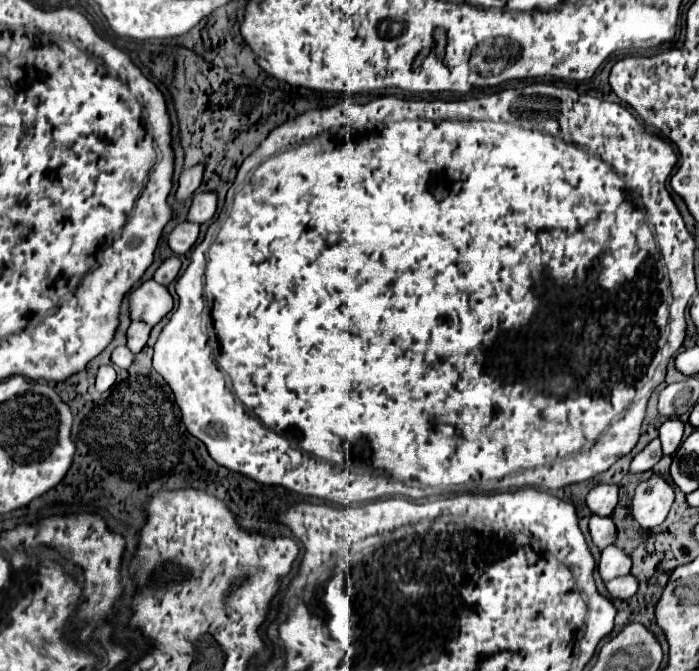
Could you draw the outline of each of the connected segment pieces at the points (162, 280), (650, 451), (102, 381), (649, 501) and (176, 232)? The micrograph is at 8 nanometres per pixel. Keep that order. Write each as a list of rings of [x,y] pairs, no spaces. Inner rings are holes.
[[[172,256],[172,258],[162,262],[162,266],[154,274],[154,280],[162,286],[168,286],[172,280],[176,280],[178,272],[180,272],[180,260],[176,256]]]
[[[652,440],[640,454],[634,456],[632,464],[630,464],[630,472],[636,474],[636,472],[646,472],[646,470],[652,470],[658,460],[662,458],[662,450],[660,450],[660,440]]]
[[[100,366],[96,374],[96,390],[106,392],[116,382],[116,370],[112,366]]]
[[[650,478],[638,484],[632,500],[632,516],[644,528],[660,526],[674,502],[674,492],[668,482],[662,478]]]
[[[182,222],[168,236],[168,246],[172,248],[174,254],[186,254],[192,250],[196,240],[198,240],[198,224]]]

